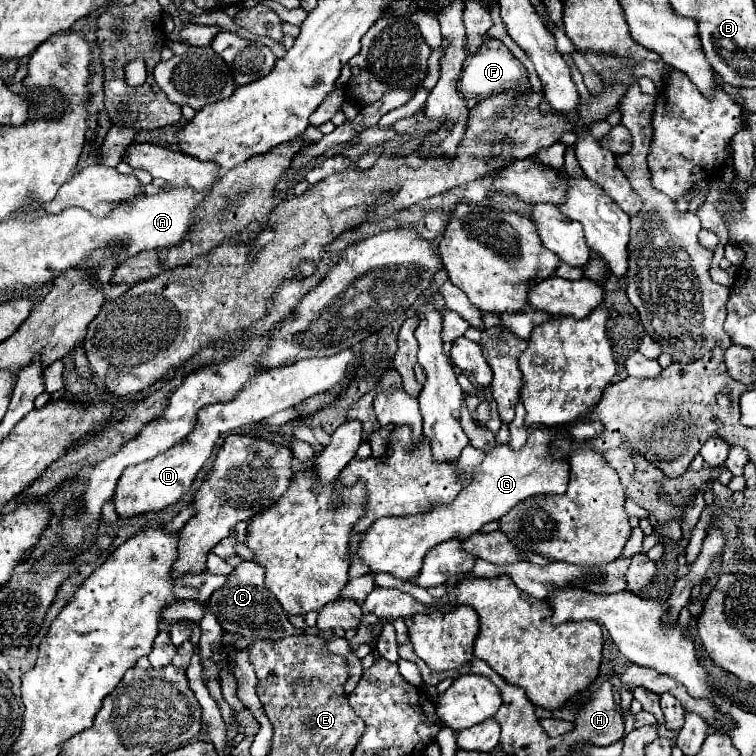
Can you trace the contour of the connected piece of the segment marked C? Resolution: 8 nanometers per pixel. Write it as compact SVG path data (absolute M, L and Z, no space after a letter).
M242 561L226 579L226 583L212 593L208 609L218 615L218 621L222 623L224 631L230 633L242 633L250 639L282 639L286 635L302 633L302 629L294 627L278 599L266 589L264 585L264 567L260 567L256 561Z

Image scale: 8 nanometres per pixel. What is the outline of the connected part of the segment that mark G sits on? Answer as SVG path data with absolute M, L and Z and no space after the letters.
M534 427L528 435L528 441L522 449L514 451L508 445L498 445L490 453L474 449L468 445L458 457L458 469L464 469L474 475L474 481L466 485L454 499L450 507L434 507L426 515L412 517L382 517L368 531L360 533L360 543L356 557L370 567L370 575L390 573L396 579L410 581L422 569L422 561L426 553L452 539L452 537L468 537L484 523L496 521L504 517L512 507L530 495L540 493L562 493L568 487L568 461L552 453L550 443L554 439L556 427Z

